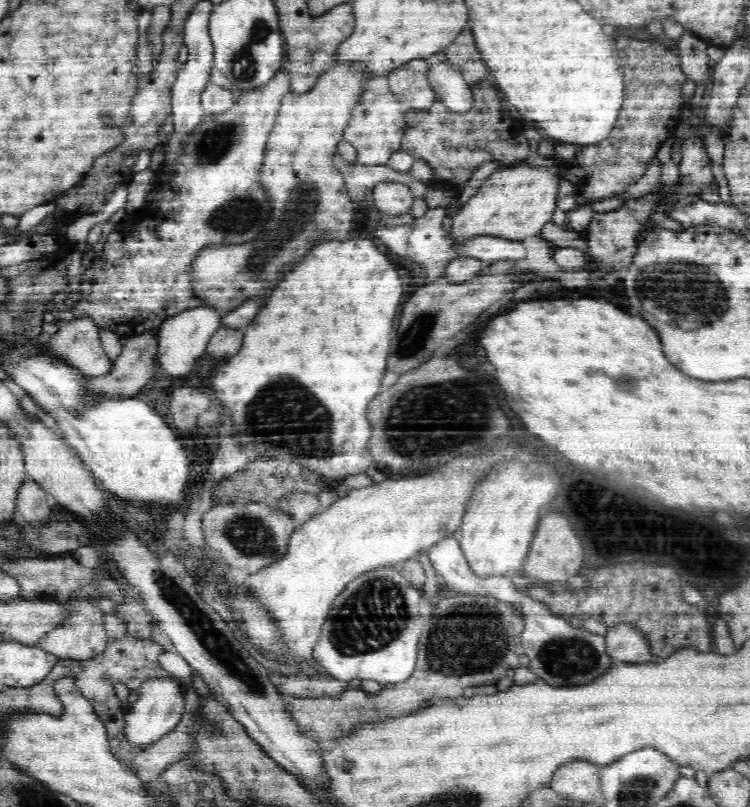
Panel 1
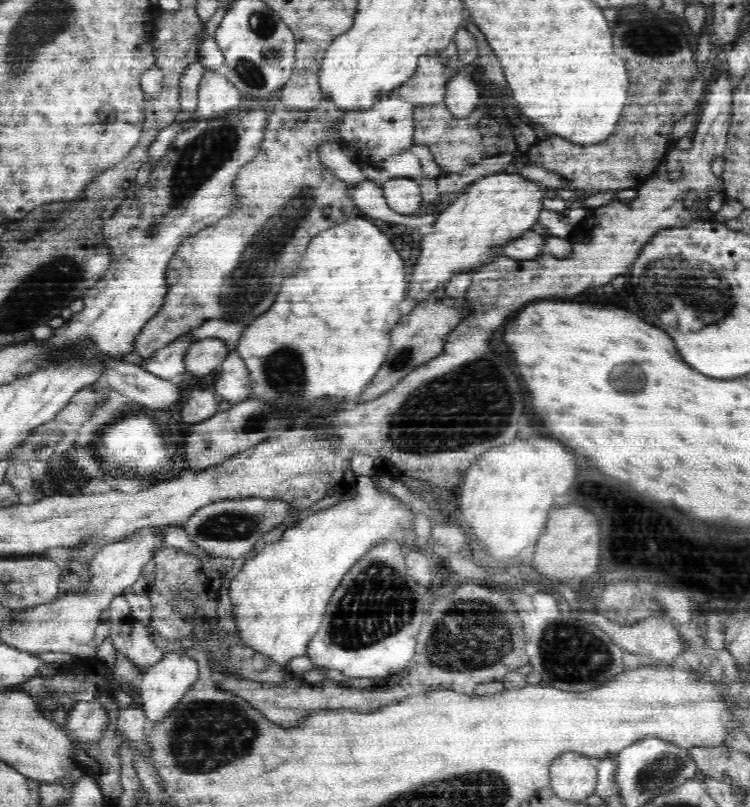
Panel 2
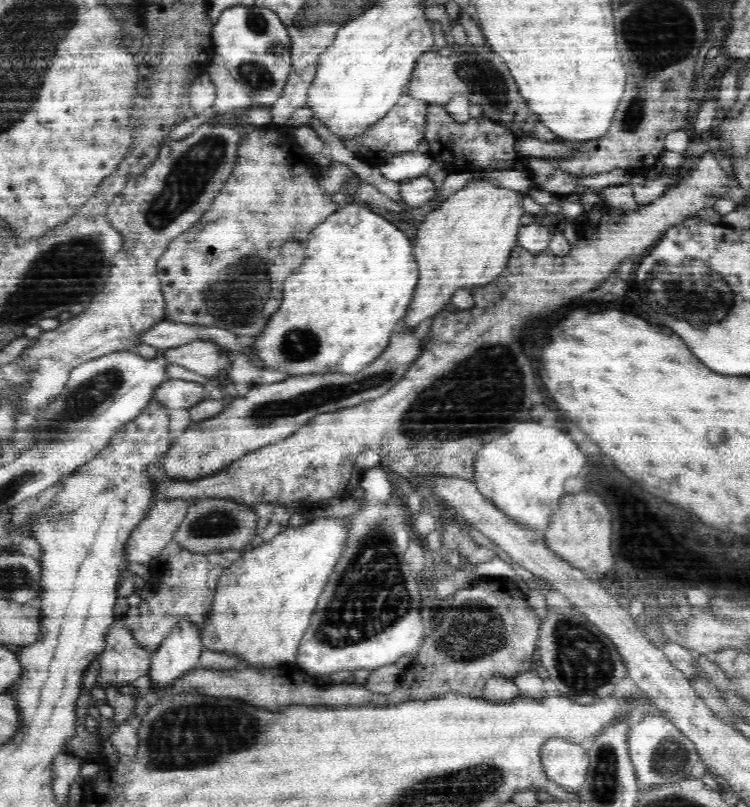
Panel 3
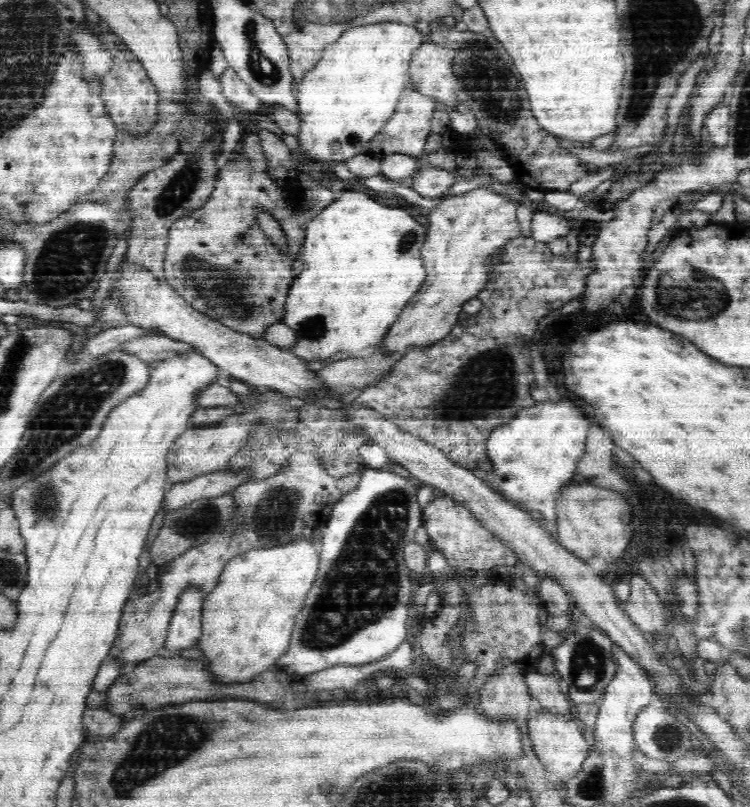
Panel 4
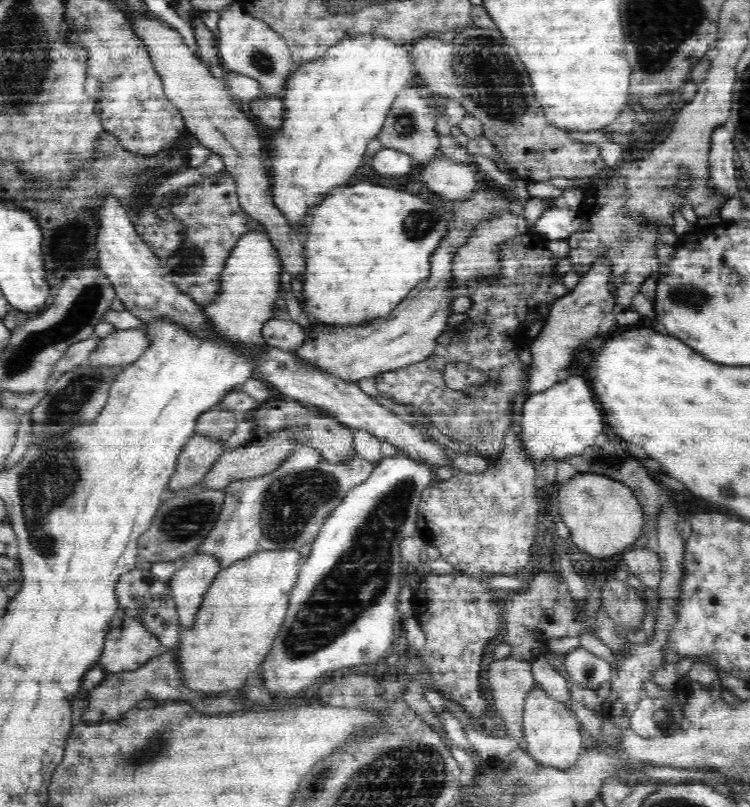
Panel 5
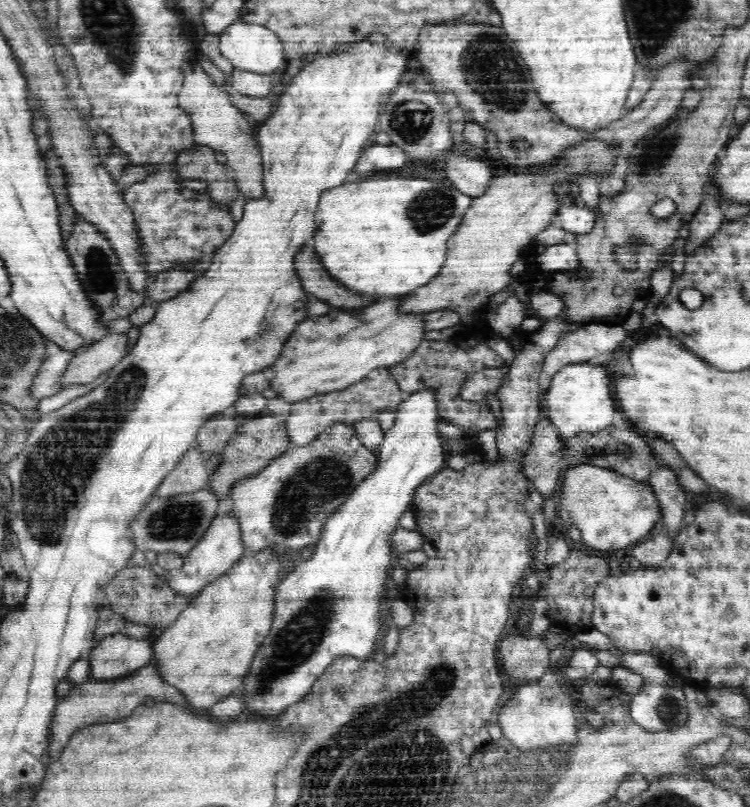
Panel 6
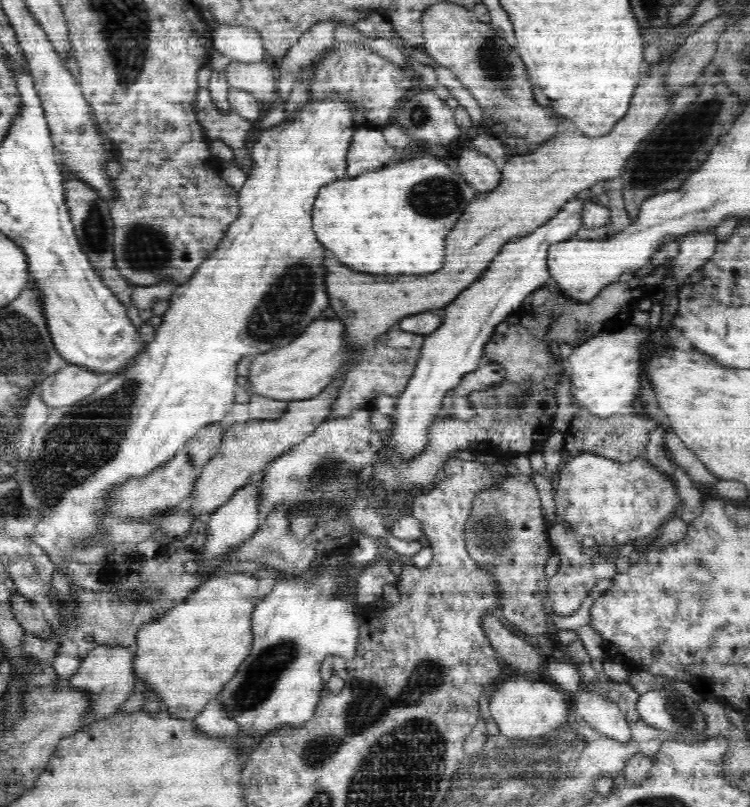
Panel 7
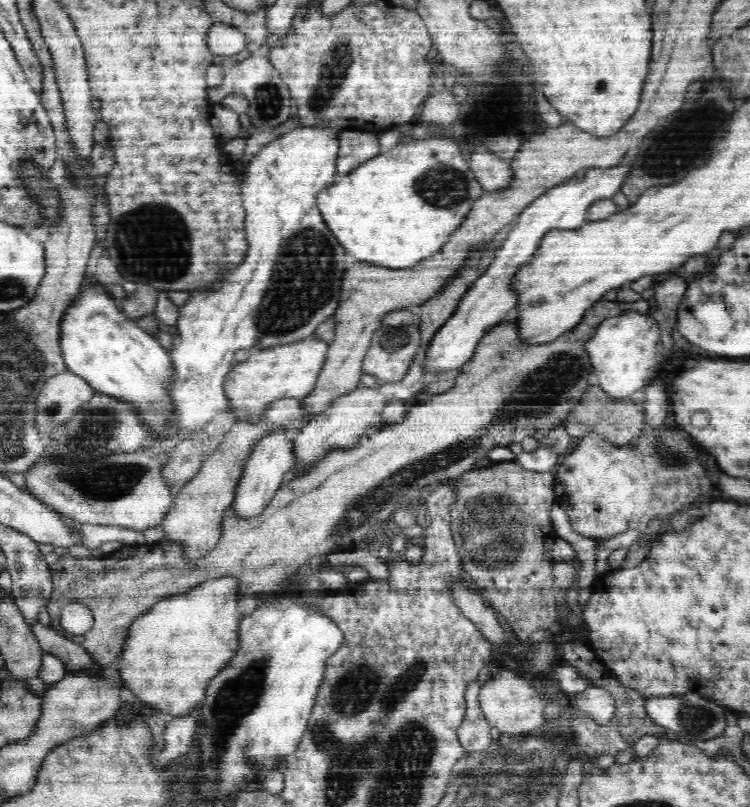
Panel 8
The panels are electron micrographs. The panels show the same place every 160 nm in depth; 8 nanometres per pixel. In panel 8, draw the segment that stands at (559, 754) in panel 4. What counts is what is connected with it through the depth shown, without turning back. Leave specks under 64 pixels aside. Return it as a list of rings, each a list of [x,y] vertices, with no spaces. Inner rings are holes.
[[[502,670],[496,678],[488,680],[484,686],[481,686],[479,703],[490,727],[497,728],[500,733],[507,735],[530,733],[535,729],[544,728],[552,716],[542,693],[528,680],[516,676],[508,670]]]

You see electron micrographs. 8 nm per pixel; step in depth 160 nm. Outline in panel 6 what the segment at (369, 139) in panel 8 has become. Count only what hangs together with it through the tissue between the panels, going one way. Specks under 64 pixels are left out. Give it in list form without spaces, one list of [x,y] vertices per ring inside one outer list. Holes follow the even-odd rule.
[[[372,141],[368,144],[354,169],[362,176],[370,176],[370,172],[384,172],[385,169],[400,169],[406,164],[407,154],[392,144],[384,145]]]

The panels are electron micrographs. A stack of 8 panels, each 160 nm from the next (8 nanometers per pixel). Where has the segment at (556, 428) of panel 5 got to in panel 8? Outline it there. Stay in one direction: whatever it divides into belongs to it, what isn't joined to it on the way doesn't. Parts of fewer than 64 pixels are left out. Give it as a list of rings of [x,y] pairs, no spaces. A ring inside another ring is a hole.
[[[623,312],[602,321],[598,325],[597,333],[585,345],[593,365],[595,384],[599,385],[611,400],[622,400],[638,394],[638,390],[644,388],[650,378],[654,378],[654,373],[648,370],[656,366],[656,362],[660,362],[656,360],[656,346],[660,346],[660,340],[661,330],[656,319],[646,314]]]

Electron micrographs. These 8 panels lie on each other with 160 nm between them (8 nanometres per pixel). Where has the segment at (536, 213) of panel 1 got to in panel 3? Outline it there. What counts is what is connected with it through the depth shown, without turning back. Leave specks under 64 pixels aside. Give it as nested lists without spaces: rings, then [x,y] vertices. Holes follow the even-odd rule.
[[[476,181],[457,190],[440,206],[425,215],[421,222],[414,245],[414,258],[420,270],[417,288],[409,304],[404,322],[408,328],[416,328],[426,318],[438,316],[450,296],[459,288],[474,290],[496,280],[508,264],[510,253],[517,246],[520,218],[525,214],[521,207],[521,193],[486,181]]]

